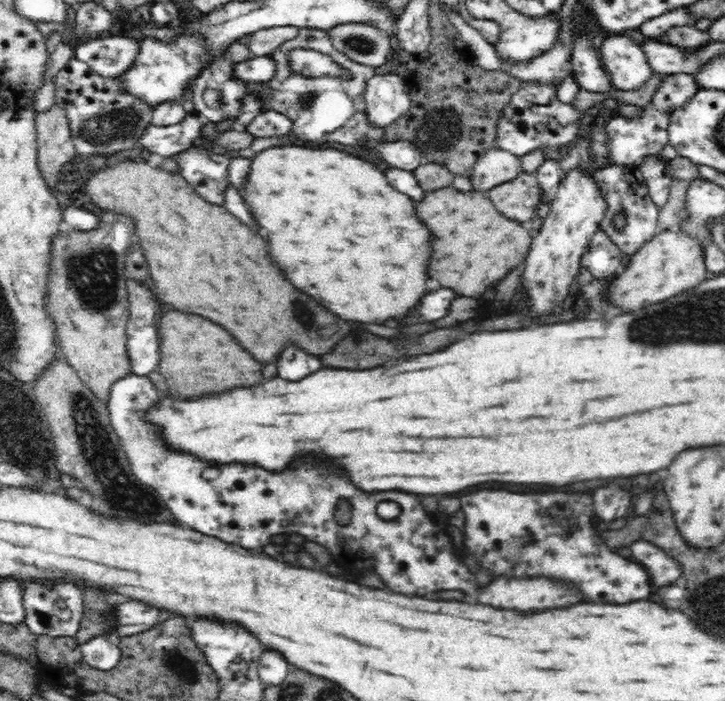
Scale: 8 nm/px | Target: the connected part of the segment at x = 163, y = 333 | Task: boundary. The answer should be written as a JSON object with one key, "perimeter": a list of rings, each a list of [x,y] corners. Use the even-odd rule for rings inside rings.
{"perimeter":[[[168,312],[160,318],[159,362],[157,370],[168,380],[172,396],[198,396],[198,392],[214,392],[214,388],[238,388],[238,384],[260,384],[262,364],[258,364],[226,328],[182,312]],[[210,342],[230,342],[230,346],[212,346]]]}

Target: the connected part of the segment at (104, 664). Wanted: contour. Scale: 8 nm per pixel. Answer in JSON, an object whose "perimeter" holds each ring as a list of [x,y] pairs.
{"perimeter":[[[98,636],[81,645],[81,655],[89,667],[108,671],[119,663],[121,650],[117,641]]]}

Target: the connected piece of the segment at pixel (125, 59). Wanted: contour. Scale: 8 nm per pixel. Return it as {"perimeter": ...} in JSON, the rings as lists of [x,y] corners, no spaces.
{"perimeter":[[[127,35],[100,37],[82,42],[74,49],[74,58],[88,64],[105,78],[123,75],[140,54],[141,39]]]}

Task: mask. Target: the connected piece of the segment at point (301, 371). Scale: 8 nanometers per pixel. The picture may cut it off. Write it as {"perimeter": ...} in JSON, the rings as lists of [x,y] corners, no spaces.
{"perimeter":[[[298,348],[284,350],[278,360],[278,372],[284,380],[302,380],[312,372],[318,372],[318,368],[322,368],[322,362],[318,358],[308,358],[308,354]]]}

